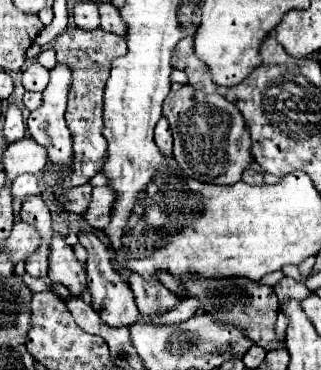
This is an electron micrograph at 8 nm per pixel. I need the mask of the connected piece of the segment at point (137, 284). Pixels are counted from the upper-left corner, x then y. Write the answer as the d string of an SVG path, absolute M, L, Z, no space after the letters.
M134 271L126 273L128 285L134 291L136 305L142 315L152 315L152 313L162 313L172 309L180 299L168 291L160 281L156 279L146 279L144 275L138 275Z

